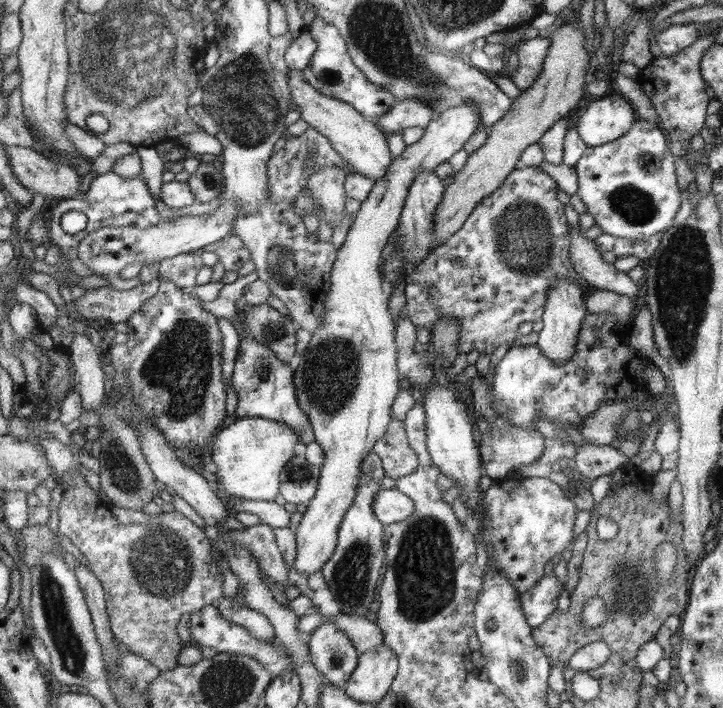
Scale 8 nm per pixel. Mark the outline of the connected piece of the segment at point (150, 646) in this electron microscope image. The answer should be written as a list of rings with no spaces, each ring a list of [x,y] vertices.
[[[78,470],[60,474],[58,482],[63,490],[62,501],[57,508],[58,533],[70,538],[72,544],[80,549],[90,564],[90,570],[100,580],[115,639],[130,652],[151,661],[162,672],[176,668],[182,650],[182,639],[176,631],[180,619],[184,614],[192,614],[208,607],[208,604],[216,603],[216,598],[222,596],[222,576],[210,556],[210,540],[204,530],[178,511],[152,515],[144,525],[124,525]]]

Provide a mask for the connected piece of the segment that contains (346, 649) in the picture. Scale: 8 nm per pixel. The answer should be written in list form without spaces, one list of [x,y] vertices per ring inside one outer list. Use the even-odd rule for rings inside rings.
[[[332,622],[320,624],[308,639],[309,658],[327,683],[338,688],[348,684],[359,662],[359,652],[350,637]]]

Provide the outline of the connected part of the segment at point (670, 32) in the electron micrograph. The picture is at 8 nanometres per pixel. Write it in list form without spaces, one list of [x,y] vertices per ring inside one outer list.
[[[694,23],[670,25],[656,36],[656,42],[664,56],[678,55],[703,33],[702,27]]]

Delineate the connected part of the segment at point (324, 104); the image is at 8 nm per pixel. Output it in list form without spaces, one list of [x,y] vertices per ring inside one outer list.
[[[290,71],[287,83],[290,89],[290,98],[300,111],[301,119],[308,124],[309,128],[314,128],[324,134],[340,153],[340,156],[348,160],[358,173],[372,177],[376,181],[386,176],[394,157],[388,150],[388,135],[384,134],[374,121],[367,120],[350,104],[336,100],[335,97],[326,96],[318,89],[312,88],[312,84],[308,84],[302,71]]]

